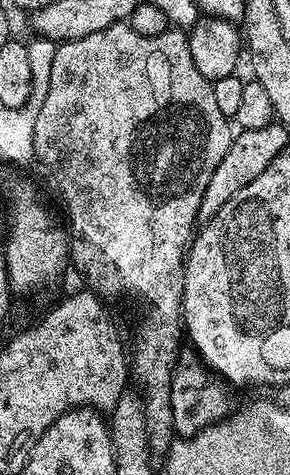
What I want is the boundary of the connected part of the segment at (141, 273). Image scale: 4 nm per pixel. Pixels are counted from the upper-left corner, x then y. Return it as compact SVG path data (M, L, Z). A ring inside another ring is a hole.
M129 22L117 23L108 25L108 29L100 29L100 33L88 33L88 37L76 37L58 44L56 58L52 61L52 77L48 80L48 97L44 97L44 105L40 105L34 126L32 159L33 162L38 162L38 171L42 174L43 181L62 198L62 207L66 210L64 223L68 228L72 267L82 274L82 279L86 282L83 284L103 300L139 299L146 306L142 311L142 320L134 331L134 347L132 343L132 350L128 355L128 371L133 382L135 379L142 386L140 394L144 405L148 445L151 456L154 457L165 456L176 438L170 400L170 382L178 360L178 352L184 347L182 268L188 248L196 233L196 224L199 222L198 209L204 197L204 189L208 189L208 181L212 178L216 165L220 165L224 153L228 153L232 138L231 120L224 113L220 113L220 108L216 106L213 88L213 82L204 78L200 69L196 69L196 61L192 61L192 49L185 30L169 29L156 37L142 37L133 32Z

